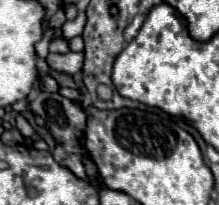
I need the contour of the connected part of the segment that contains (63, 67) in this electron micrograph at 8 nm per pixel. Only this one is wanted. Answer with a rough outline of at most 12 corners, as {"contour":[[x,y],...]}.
{"contour":[[83,53],[47,55],[47,65],[75,75],[83,67]]}

